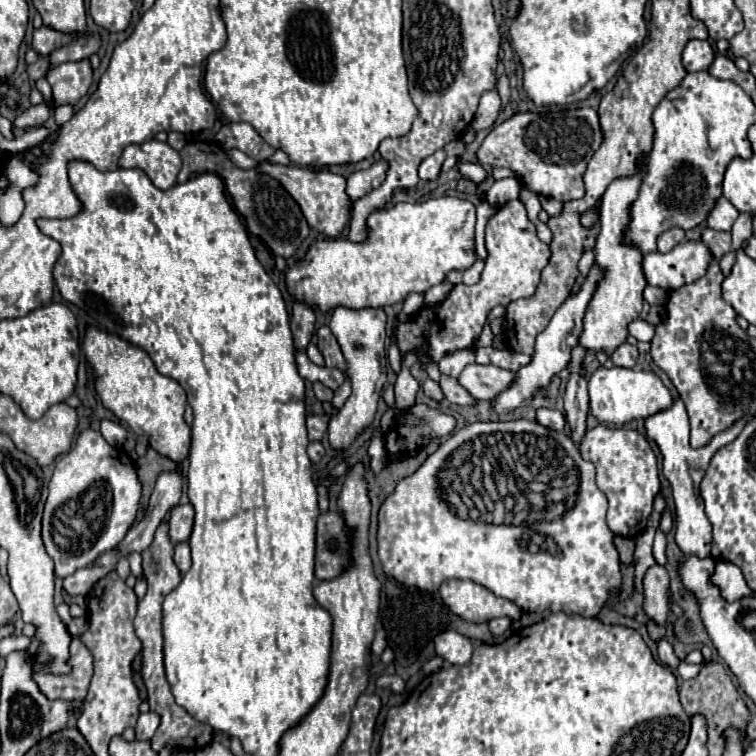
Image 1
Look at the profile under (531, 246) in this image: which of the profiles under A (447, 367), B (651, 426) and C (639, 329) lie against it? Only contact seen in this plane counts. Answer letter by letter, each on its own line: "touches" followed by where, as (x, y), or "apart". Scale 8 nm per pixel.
A: touches (454, 351)
B: apart
C: apart

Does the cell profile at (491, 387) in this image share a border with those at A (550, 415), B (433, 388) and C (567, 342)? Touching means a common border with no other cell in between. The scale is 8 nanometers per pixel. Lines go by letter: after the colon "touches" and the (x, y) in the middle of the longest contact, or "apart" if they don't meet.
A: apart
B: apart
C: touches (507, 387)

